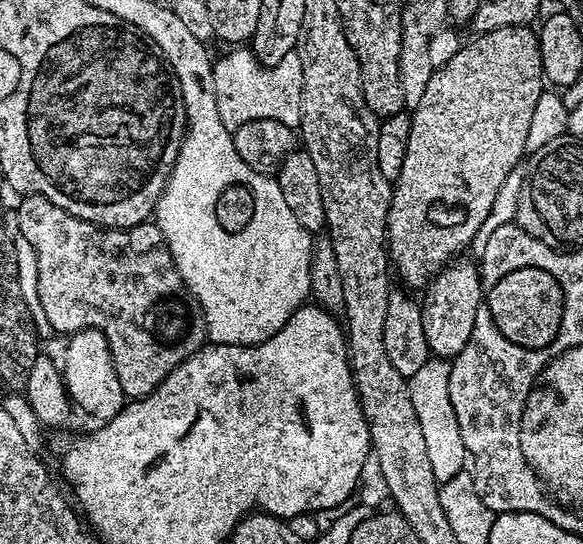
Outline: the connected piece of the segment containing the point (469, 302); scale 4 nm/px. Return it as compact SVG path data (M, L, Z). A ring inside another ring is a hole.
M454 261L442 268L433 279L429 280L420 306L424 321L424 337L428 337L428 349L431 356L442 360L453 360L468 345L472 329L476 325L476 313L482 304L482 276L479 268L470 263Z

